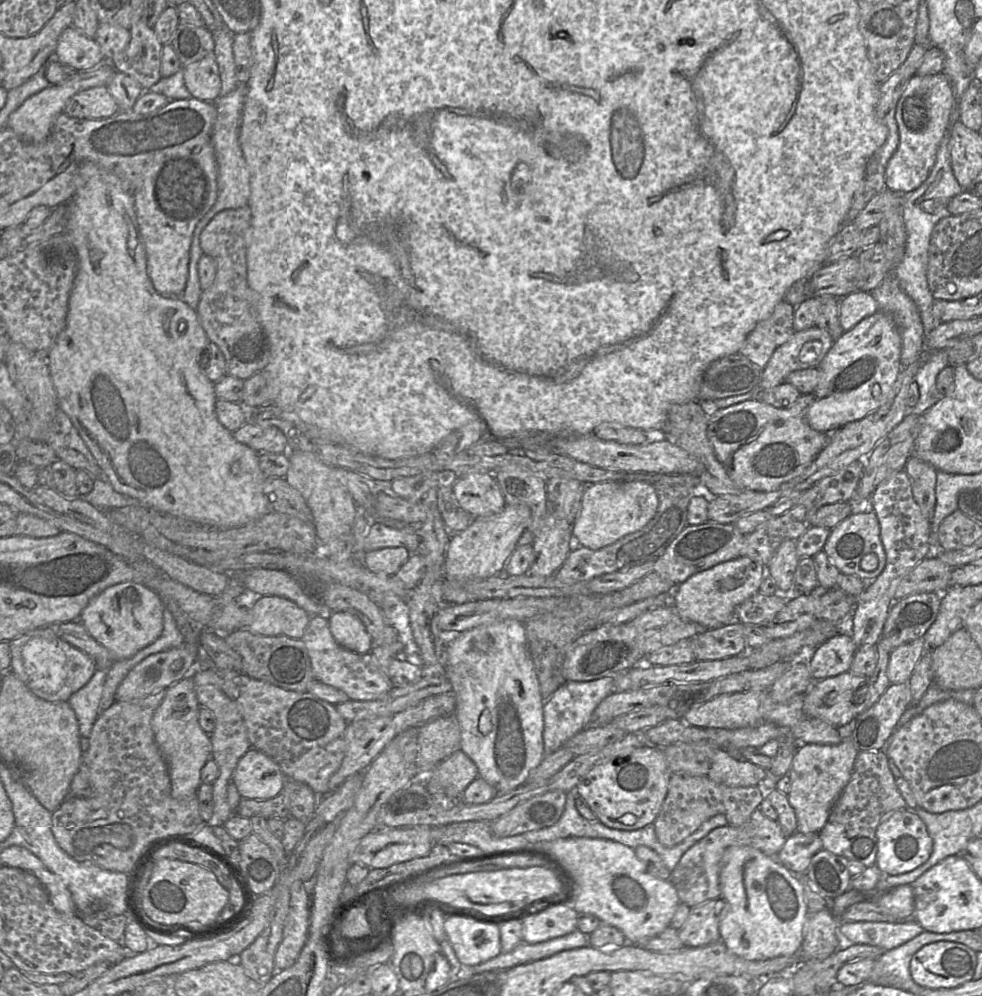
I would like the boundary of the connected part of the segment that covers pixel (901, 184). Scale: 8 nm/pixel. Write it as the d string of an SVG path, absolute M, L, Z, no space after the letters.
M942 72L926 76L915 74L911 77L896 106L899 144L886 166L887 189L904 195L922 185L935 163L943 136L950 130L952 112L956 107L954 89Z

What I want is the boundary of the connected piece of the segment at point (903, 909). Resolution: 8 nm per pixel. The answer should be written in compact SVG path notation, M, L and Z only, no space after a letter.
M901 884L871 898L885 913L897 919L913 919L914 892L911 884Z

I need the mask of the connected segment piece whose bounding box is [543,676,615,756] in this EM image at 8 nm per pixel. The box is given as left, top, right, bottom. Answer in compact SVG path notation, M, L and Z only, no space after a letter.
M610 676L592 681L566 682L544 701L544 756L557 751L570 738L592 725L592 715L601 701L613 691L614 680L615 677Z

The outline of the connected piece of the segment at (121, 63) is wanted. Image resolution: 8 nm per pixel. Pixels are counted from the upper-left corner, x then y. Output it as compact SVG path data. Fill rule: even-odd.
M142 20L130 28L131 39L128 45L109 62L116 71L133 77L144 91L162 78L161 63L163 44L155 30Z

